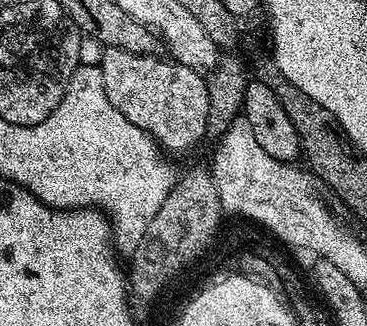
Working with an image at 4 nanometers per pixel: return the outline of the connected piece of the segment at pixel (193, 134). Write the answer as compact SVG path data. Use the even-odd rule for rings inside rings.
M126 51L104 52L98 67L109 103L113 103L129 123L148 133L156 145L164 150L187 149L207 137L208 82L200 70L179 65L172 59L162 61L159 55Z

